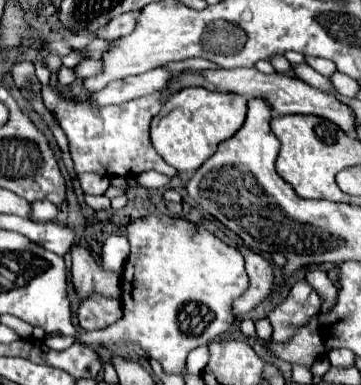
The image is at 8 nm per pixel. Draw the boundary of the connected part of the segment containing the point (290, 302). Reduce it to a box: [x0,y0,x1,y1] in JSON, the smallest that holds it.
[269,281,321,343]

